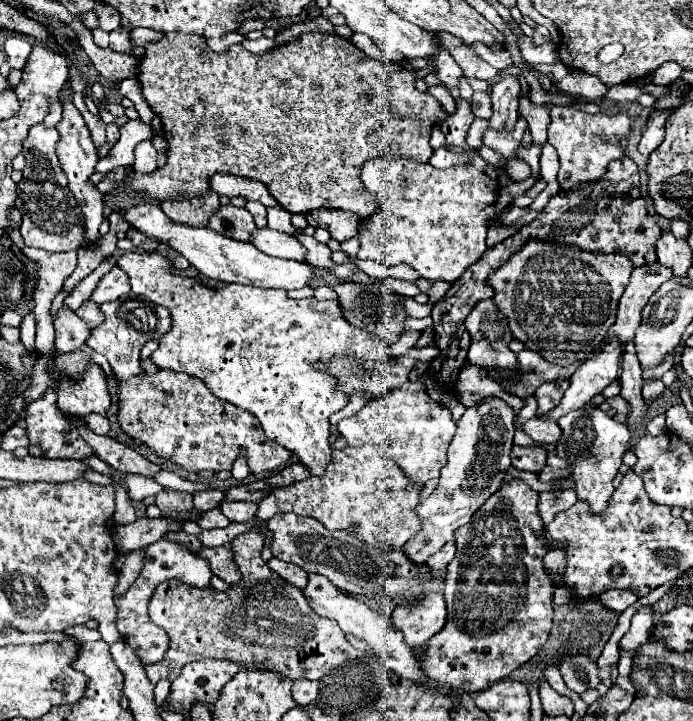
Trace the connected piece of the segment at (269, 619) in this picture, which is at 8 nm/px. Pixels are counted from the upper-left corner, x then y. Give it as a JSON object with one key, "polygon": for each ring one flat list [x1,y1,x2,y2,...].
{"polygon":[[259,528,233,540,235,562,243,578,227,592,191,588,179,580,167,580,157,586,149,602,149,616,167,632,169,652,159,664,145,666,153,684,163,678,175,680,185,664,207,658,227,658,247,668,275,670,291,680,321,680,337,664,369,656,369,652,357,650,347,642,335,620,317,616,299,588,267,568,261,558,263,544]]}

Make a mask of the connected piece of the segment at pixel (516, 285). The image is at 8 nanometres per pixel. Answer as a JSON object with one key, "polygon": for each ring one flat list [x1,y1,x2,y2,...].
{"polygon":[[529,240,487,282,495,288,493,300,509,318,513,336,529,350,595,348,605,342,631,270,633,264,621,254,593,256,577,246]]}

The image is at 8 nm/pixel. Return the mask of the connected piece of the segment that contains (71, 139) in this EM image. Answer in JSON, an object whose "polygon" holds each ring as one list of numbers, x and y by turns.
{"polygon":[[65,100,63,102,63,120,57,124,57,130,61,134,61,140,57,144,57,154,59,154,59,162,61,162,61,168,67,172,67,178,69,178,69,190,73,192,73,196,77,198,79,202,79,208,83,212,83,218,85,218,85,240,81,244,81,248,85,250,95,250,97,242,101,240,101,234,99,234,99,226,103,224,103,194,97,190,97,186,91,182,91,176,95,174,95,164,99,162,99,156,97,156,97,148,95,144,91,142,91,134,83,122,83,116,79,114,79,110,73,106,71,100]]}

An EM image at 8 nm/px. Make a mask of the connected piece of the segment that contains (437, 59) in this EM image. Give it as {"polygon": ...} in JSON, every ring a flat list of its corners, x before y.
{"polygon":[[441,48,441,52,437,52,437,56,433,56,433,60,417,60,413,58,411,64,419,70,419,68,427,68,427,66,435,66,437,68,437,78,447,86,447,88,457,88,459,86,459,78,463,76,463,70,459,68,459,64,453,60,453,56,449,54,447,48]]}

